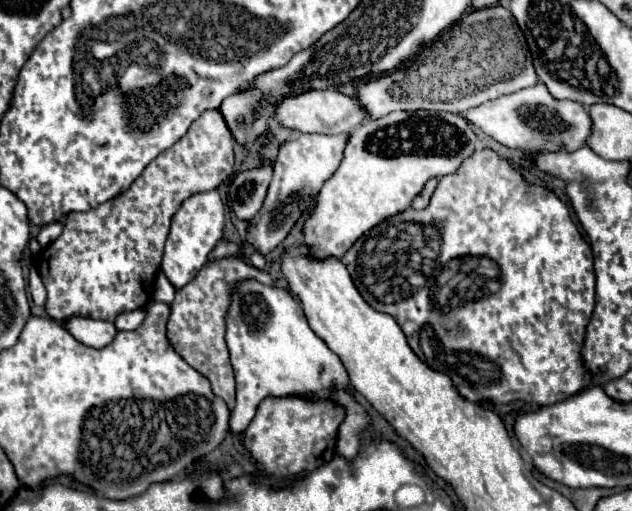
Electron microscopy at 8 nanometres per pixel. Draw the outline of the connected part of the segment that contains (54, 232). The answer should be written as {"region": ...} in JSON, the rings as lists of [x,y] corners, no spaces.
{"region":[[[55,222],[55,224],[45,226],[45,228],[39,232],[37,240],[39,240],[39,244],[41,244],[41,246],[45,246],[45,244],[53,242],[61,232],[63,232],[63,224],[61,224],[61,222]]]}

